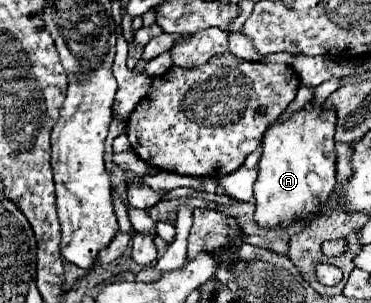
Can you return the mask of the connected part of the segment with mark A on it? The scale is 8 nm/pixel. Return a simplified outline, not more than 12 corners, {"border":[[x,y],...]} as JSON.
{"border":[[333,108],[267,126],[255,222],[287,230],[335,188]]}

